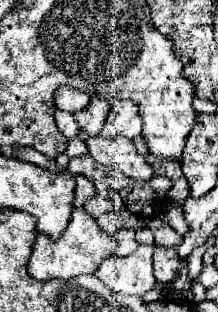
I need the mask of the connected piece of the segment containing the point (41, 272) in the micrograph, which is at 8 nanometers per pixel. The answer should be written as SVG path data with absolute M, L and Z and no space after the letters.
M73 208L71 220L69 220L67 228L63 230L61 238L53 240L53 238L47 238L43 232L37 234L33 252L29 258L29 274L37 280L51 280L51 278L69 280L73 276L93 274L97 270L97 266L105 258L111 258L111 256L115 256L113 238L101 226L97 226L97 222L95 222L95 218L91 218L91 214L87 214L83 208Z

